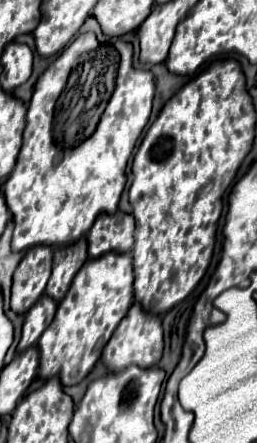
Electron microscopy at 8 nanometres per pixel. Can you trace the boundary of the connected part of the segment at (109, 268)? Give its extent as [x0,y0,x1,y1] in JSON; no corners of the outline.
[38,253,134,385]

